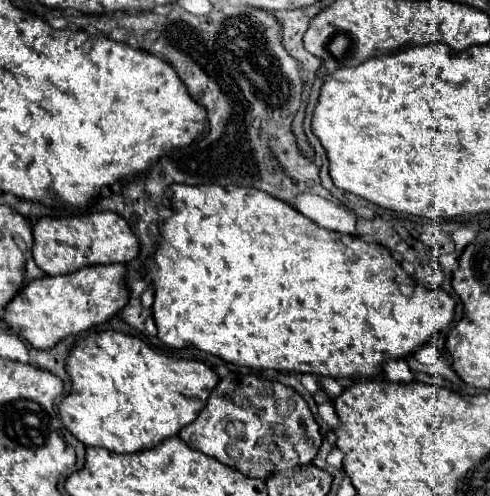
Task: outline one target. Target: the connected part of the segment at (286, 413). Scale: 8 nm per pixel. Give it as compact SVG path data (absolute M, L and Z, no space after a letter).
M236 372L216 384L204 410L178 436L190 448L260 480L266 480L276 470L284 472L310 464L322 444L320 428L298 392L280 382Z

